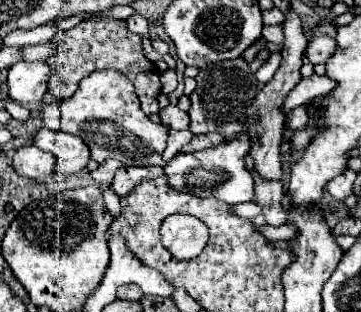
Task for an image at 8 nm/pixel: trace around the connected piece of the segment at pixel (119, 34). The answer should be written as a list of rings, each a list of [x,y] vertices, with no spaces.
[[[116,18],[82,20],[78,26],[66,32],[58,32],[54,42],[58,46],[66,46],[48,60],[48,64],[52,66],[52,78],[48,82],[48,88],[56,96],[56,100],[70,98],[76,92],[80,80],[86,78],[88,74],[104,68],[114,68],[122,72],[136,86],[136,94],[142,102],[142,112],[148,116],[158,112],[158,96],[162,92],[158,68],[142,54],[142,44],[140,44],[142,36],[128,32],[124,20],[116,20]]]

